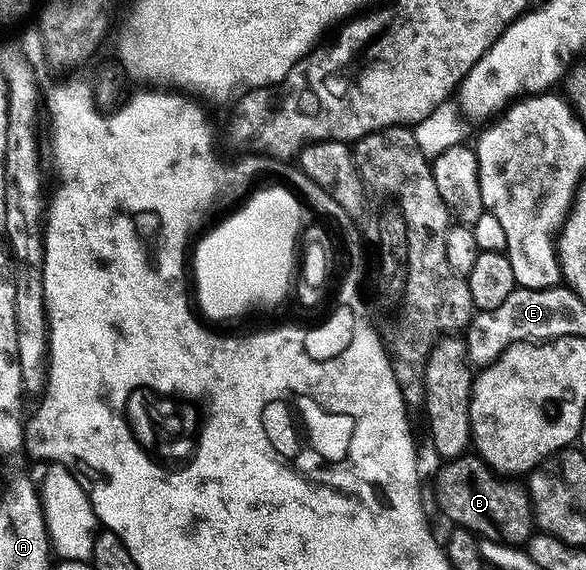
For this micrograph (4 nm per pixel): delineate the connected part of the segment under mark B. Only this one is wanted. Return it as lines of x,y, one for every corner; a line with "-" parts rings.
462,455
446,460
442,465
445,466
435,476
438,503
443,517
454,521
454,526
471,531
478,538
486,537
518,547
534,536
534,509
530,496
513,482
516,480
502,479
476,455

